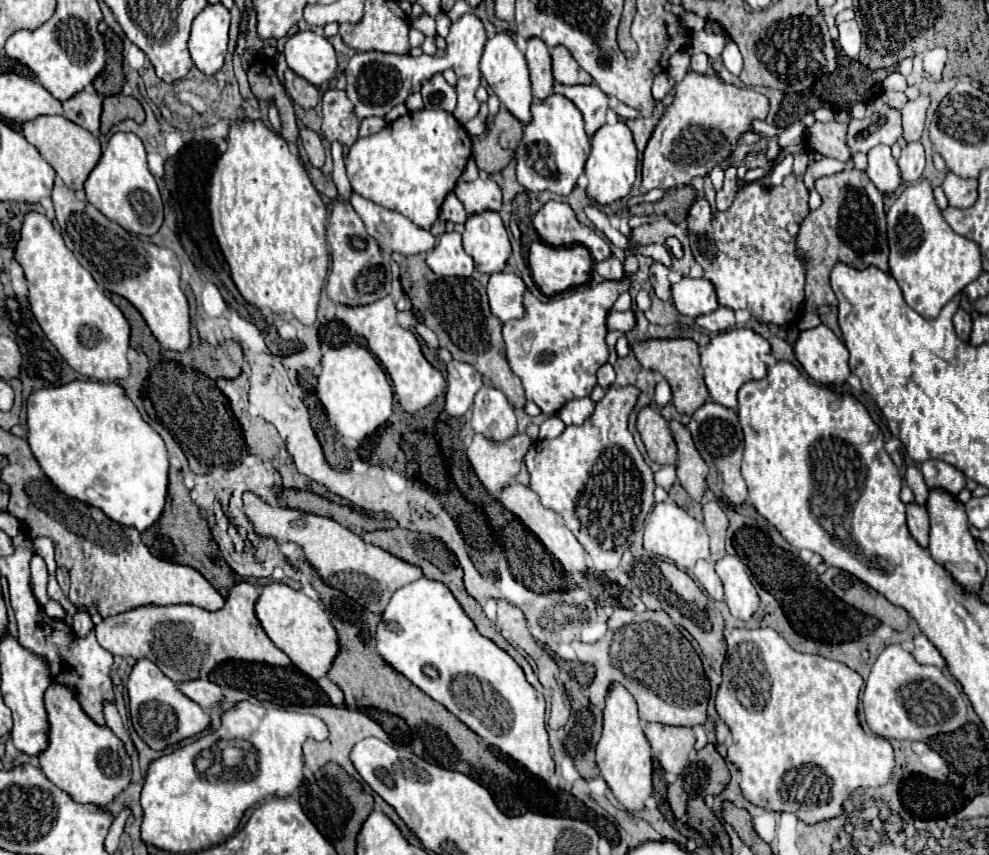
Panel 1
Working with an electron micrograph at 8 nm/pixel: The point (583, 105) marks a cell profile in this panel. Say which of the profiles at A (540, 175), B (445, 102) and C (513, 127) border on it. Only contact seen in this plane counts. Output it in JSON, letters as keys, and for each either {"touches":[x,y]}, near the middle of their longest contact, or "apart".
{"A":{"touches":[578,110]},"B":"apart","C":"apart"}

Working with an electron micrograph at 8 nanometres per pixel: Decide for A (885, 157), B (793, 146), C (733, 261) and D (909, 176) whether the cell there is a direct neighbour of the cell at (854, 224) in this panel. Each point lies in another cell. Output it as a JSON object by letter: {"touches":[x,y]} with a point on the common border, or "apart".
{"A":{"touches":[873,184]},"B":"apart","C":{"touches":[803,260]},"D":"apart"}

